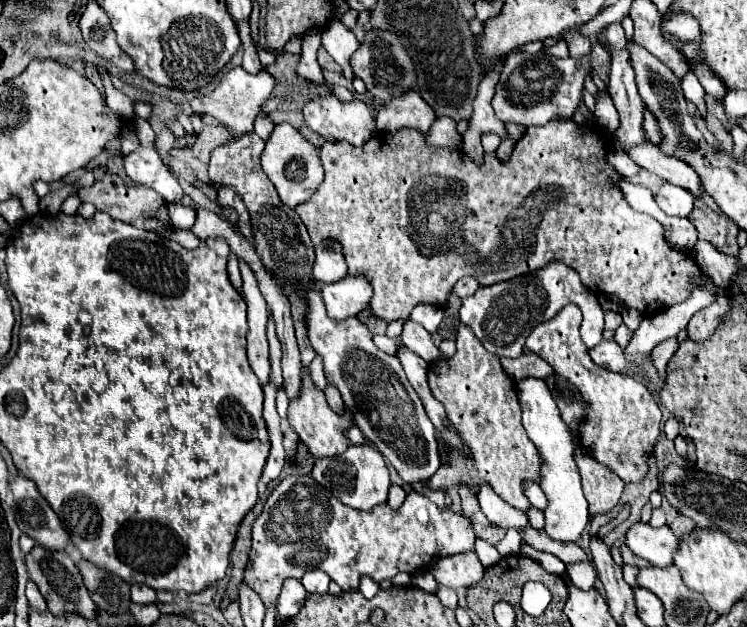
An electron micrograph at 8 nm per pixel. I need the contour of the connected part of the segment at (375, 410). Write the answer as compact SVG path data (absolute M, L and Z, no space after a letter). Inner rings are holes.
M318 290L306 294L308 302L308 336L310 342L324 358L326 380L338 386L344 404L354 410L354 420L364 436L384 454L384 458L398 470L404 482L424 482L440 466L438 444L434 426L422 408L420 396L414 392L396 356L378 350L372 342L370 330L358 320L332 320L326 314L322 296Z

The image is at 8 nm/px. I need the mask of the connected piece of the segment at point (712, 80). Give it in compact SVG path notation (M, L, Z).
M700 58L696 62L694 60L686 60L686 64L696 74L696 78L700 80L700 84L702 84L706 94L712 94L712 96L716 96L720 100L726 96L726 86L714 76L714 72L710 72L710 68L706 68L706 64L702 64Z

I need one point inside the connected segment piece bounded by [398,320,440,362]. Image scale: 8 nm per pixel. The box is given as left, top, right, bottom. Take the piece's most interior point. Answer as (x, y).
(414, 337)

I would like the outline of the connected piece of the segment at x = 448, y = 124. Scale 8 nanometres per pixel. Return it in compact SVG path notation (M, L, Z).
M440 116L426 134L430 148L462 150L462 135L456 130L456 122L447 116Z

